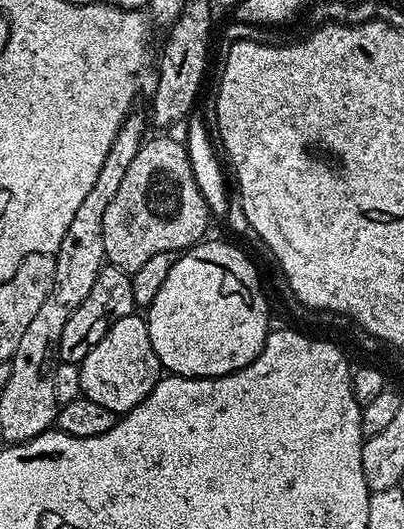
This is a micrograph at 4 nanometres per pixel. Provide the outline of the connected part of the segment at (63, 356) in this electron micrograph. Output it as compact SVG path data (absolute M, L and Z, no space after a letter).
M104 264L103 270L97 275L97 283L93 283L93 288L89 295L65 319L65 327L61 327L61 335L57 342L57 357L60 362L68 361L74 365L79 365L89 355L89 351L117 323L117 319L125 319L136 312L137 306L133 299L133 283L131 274L124 269L118 269L116 265Z

